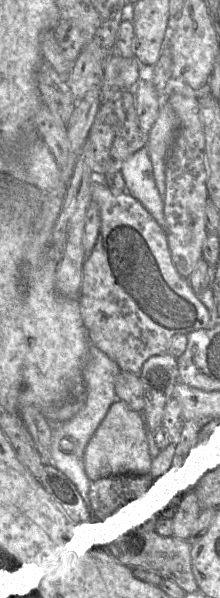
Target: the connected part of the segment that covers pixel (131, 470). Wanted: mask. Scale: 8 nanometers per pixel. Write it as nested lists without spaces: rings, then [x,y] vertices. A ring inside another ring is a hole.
[[[116,401],[86,448],[86,470],[92,482],[114,477],[137,478],[137,485],[155,485],[154,467],[142,419],[123,401]]]

